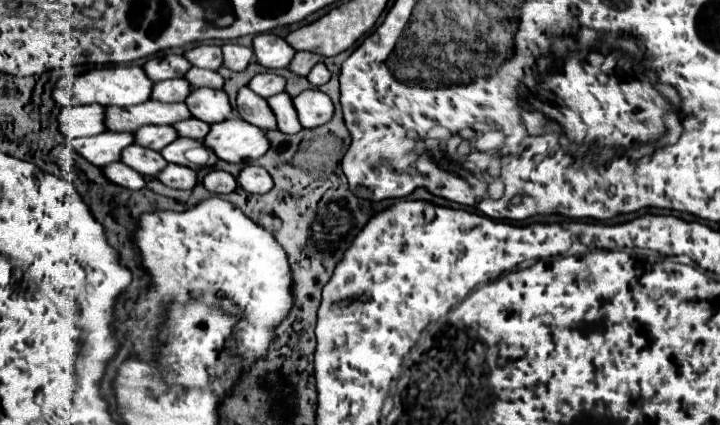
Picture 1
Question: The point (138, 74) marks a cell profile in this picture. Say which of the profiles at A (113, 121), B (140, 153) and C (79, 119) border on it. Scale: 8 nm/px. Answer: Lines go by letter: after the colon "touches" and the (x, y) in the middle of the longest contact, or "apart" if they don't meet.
A: touches (127, 106)
B: apart
C: touches (96, 104)

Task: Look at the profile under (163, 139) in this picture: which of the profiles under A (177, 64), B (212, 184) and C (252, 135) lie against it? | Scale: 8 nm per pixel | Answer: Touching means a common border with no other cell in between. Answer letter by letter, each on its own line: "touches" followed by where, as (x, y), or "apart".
A: apart
B: apart
C: apart

